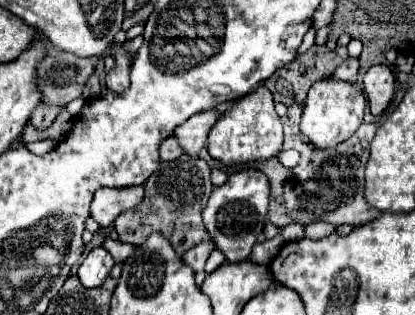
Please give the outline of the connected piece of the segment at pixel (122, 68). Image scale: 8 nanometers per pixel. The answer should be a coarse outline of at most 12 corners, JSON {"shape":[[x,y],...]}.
{"shape":[[142,36],[122,44],[116,52],[116,68],[108,72],[108,90],[120,94],[130,84],[130,60],[144,44]]}

